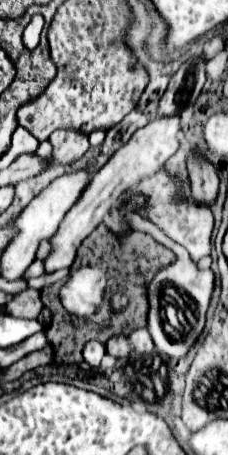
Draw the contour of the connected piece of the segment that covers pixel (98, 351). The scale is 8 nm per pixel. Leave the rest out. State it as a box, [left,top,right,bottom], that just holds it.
[84,341,106,367]

